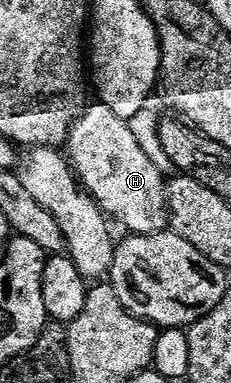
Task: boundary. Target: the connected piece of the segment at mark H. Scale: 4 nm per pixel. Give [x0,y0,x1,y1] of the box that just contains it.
[66,101,166,235]

